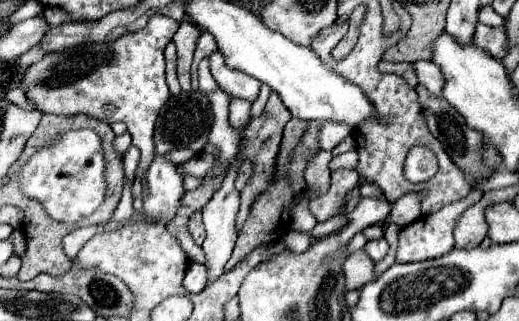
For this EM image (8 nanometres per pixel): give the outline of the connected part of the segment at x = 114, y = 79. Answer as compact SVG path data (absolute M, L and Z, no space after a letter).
M153 16L143 30L127 32L113 42L83 44L79 48L45 54L43 60L33 64L23 76L27 96L37 104L39 112L59 116L87 114L107 124L125 122L127 132L133 136L133 146L141 150L137 174L143 176L155 156L155 120L163 104L169 100L163 50L173 40L177 28L179 22L171 18Z

